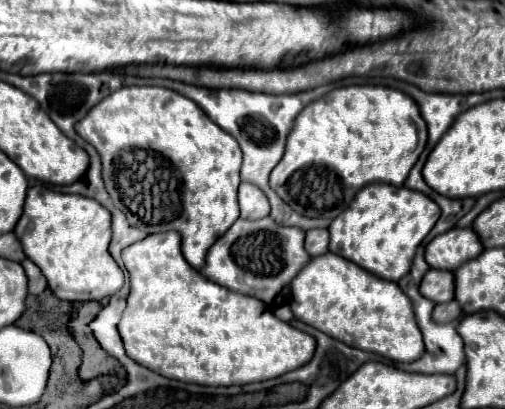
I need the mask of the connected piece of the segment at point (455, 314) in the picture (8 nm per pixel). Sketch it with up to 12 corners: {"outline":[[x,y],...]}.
{"outline":[[457,301],[441,303],[433,311],[437,323],[461,319],[463,311]]}

